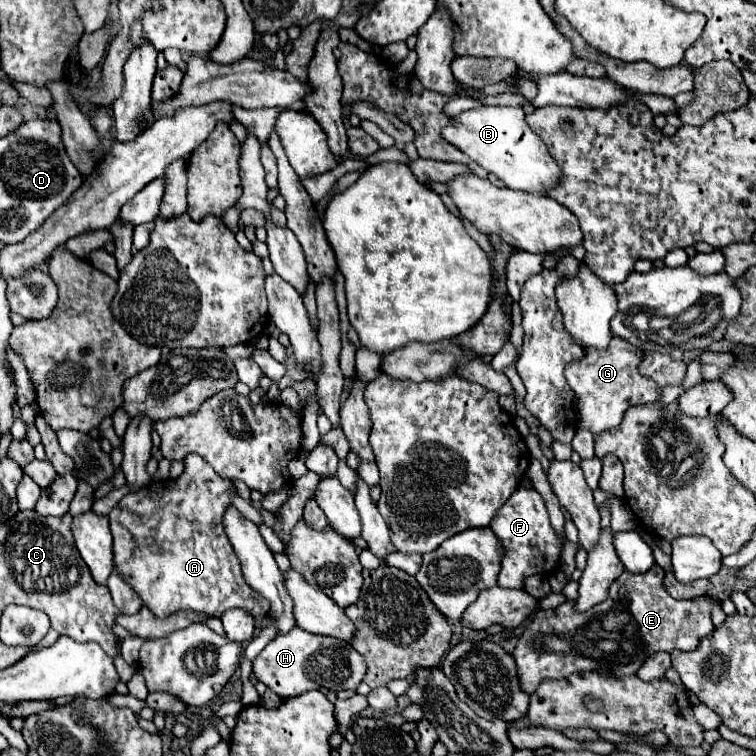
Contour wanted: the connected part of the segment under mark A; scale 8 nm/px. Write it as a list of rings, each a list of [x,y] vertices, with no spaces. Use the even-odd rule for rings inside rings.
[[[189,453],[183,463],[185,471],[177,481],[153,481],[147,489],[125,495],[109,513],[115,567],[157,617],[167,617],[177,611],[197,611],[209,617],[221,617],[225,611],[239,607],[249,611],[257,619],[257,627],[261,627],[267,615],[267,605],[261,597],[255,597],[255,591],[245,583],[239,557],[231,549],[221,523],[223,513],[231,503],[229,491],[235,487],[231,481],[221,479],[197,453]]]

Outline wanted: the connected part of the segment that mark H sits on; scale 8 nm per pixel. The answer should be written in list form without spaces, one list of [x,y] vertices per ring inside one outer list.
[[[293,627],[291,633],[277,635],[273,641],[269,641],[269,645],[255,659],[253,673],[281,699],[287,699],[309,689],[317,689],[321,693],[357,689],[367,673],[367,663],[363,657],[359,657],[353,645],[347,645],[341,639],[313,635],[299,627]]]

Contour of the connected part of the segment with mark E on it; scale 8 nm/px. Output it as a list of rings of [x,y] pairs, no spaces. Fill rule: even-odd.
[[[653,565],[641,575],[629,571],[623,573],[619,581],[613,581],[609,597],[589,611],[577,611],[575,601],[549,611],[539,609],[513,651],[519,675],[523,677],[523,689],[533,693],[543,679],[563,679],[579,671],[597,671],[607,677],[629,677],[635,675],[655,651],[695,651],[701,639],[713,631],[711,609],[717,603],[715,597],[699,597],[691,601],[673,599],[663,585],[663,569]],[[559,641],[565,641],[565,647],[577,647],[577,653],[567,649],[553,651],[553,645]]]

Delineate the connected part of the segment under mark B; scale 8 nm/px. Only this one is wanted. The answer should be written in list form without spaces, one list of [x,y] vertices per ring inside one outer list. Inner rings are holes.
[[[481,107],[465,111],[443,129],[441,133],[449,143],[459,147],[465,155],[495,173],[507,187],[547,197],[551,189],[563,183],[563,169],[551,157],[543,139],[531,131],[521,107]]]

